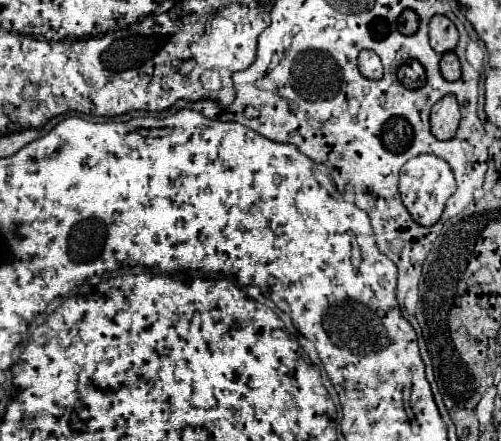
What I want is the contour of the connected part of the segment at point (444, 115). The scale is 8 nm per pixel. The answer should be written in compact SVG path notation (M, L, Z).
M455 95L441 97L431 109L431 133L437 139L453 139L459 127L459 105Z

